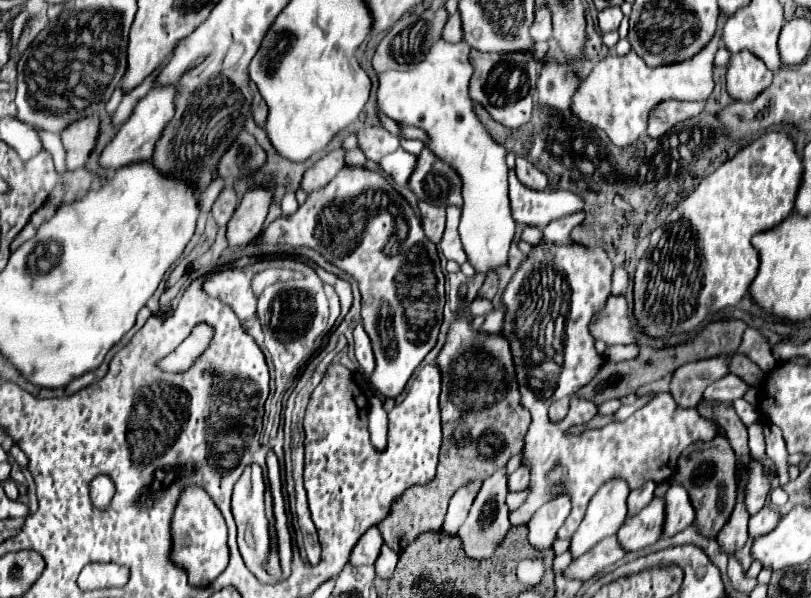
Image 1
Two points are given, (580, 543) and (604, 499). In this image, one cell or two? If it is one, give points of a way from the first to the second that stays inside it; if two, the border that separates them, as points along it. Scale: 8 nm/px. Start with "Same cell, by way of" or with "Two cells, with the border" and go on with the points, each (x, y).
Same cell, by way of (594, 521)

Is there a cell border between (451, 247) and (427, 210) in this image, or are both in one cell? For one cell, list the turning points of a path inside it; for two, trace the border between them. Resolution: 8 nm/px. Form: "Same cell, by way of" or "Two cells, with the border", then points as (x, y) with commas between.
Two cells, with the border (438, 245), (440, 244), (440, 241), (442, 240), (444, 234), (445, 222), (447, 217), (446, 207)

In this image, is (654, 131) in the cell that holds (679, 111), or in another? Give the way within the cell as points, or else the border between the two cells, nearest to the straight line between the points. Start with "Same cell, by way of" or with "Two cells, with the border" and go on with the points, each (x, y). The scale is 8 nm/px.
Same cell, by way of (666, 124)

